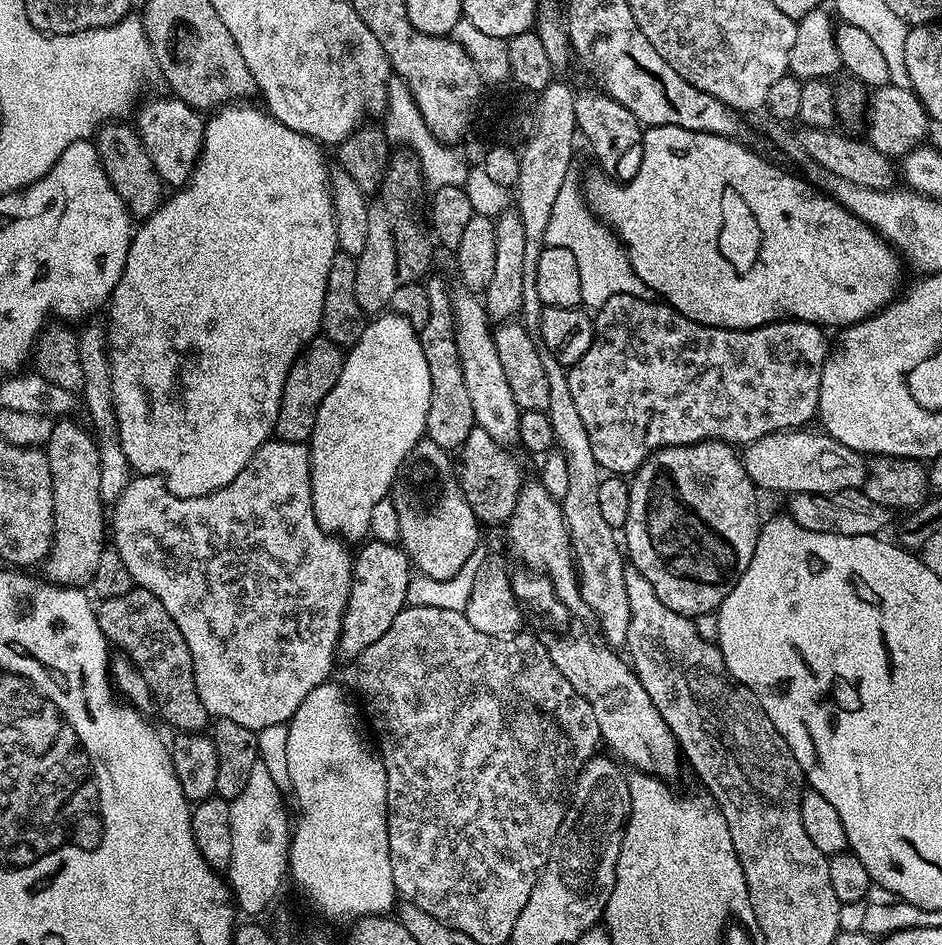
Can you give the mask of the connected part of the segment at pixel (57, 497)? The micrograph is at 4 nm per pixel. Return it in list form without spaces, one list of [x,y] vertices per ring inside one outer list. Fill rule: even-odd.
[[[57,419],[52,426],[52,433],[46,445],[46,455],[52,475],[52,504],[58,504],[58,530],[52,530],[52,548],[47,560],[43,561],[43,575],[48,583],[66,588],[83,589],[91,585],[98,558],[106,546],[106,516],[98,516],[98,478],[100,477],[100,447],[87,427],[75,424],[72,420]]]

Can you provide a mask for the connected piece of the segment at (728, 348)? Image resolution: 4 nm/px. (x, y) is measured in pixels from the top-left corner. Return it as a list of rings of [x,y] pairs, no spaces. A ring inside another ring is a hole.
[[[614,294],[614,298],[606,298],[606,302],[602,307],[595,309],[594,327],[592,329],[592,345],[590,350],[586,350],[586,354],[582,354],[582,358],[578,358],[576,364],[571,365],[567,369],[568,381],[570,382],[570,394],[574,398],[574,406],[578,409],[578,415],[582,418],[582,426],[586,428],[586,434],[590,438],[590,450],[594,450],[594,458],[596,465],[608,474],[634,474],[643,466],[644,459],[651,456],[653,452],[657,452],[660,448],[669,448],[670,446],[678,446],[679,444],[700,444],[704,440],[723,440],[724,443],[733,446],[747,446],[753,444],[755,440],[760,440],[764,436],[770,435],[771,432],[783,432],[785,430],[796,430],[804,424],[808,419],[815,417],[818,412],[818,394],[820,393],[820,383],[822,382],[822,366],[830,351],[830,340],[824,337],[825,329],[819,324],[811,324],[805,320],[776,320],[772,324],[763,324],[757,328],[715,328],[709,324],[699,324],[690,318],[682,315],[678,309],[672,308],[669,304],[661,302],[656,298],[645,298],[635,296],[634,294]]]

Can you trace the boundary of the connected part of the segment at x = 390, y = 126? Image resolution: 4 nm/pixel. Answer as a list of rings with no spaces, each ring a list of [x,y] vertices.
[[[391,77],[388,82],[388,96],[385,104],[386,117],[382,122],[385,137],[391,141],[404,142],[416,156],[421,175],[425,185],[430,185],[431,189],[438,189],[442,186],[458,185],[462,186],[465,178],[468,177],[470,168],[466,166],[465,160],[455,147],[445,144],[437,139],[425,124],[421,117],[421,112],[417,104],[413,102],[412,95],[409,94],[409,88],[399,77]]]

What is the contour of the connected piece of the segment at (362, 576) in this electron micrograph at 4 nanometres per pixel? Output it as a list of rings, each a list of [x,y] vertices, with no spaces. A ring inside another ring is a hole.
[[[369,539],[361,543],[359,548],[360,553],[355,553],[352,566],[355,583],[340,627],[339,647],[343,651],[345,648],[352,658],[359,656],[366,646],[378,642],[378,638],[390,630],[390,622],[394,622],[394,618],[398,618],[407,605],[406,590],[410,579],[410,561],[399,543],[387,544]]]

